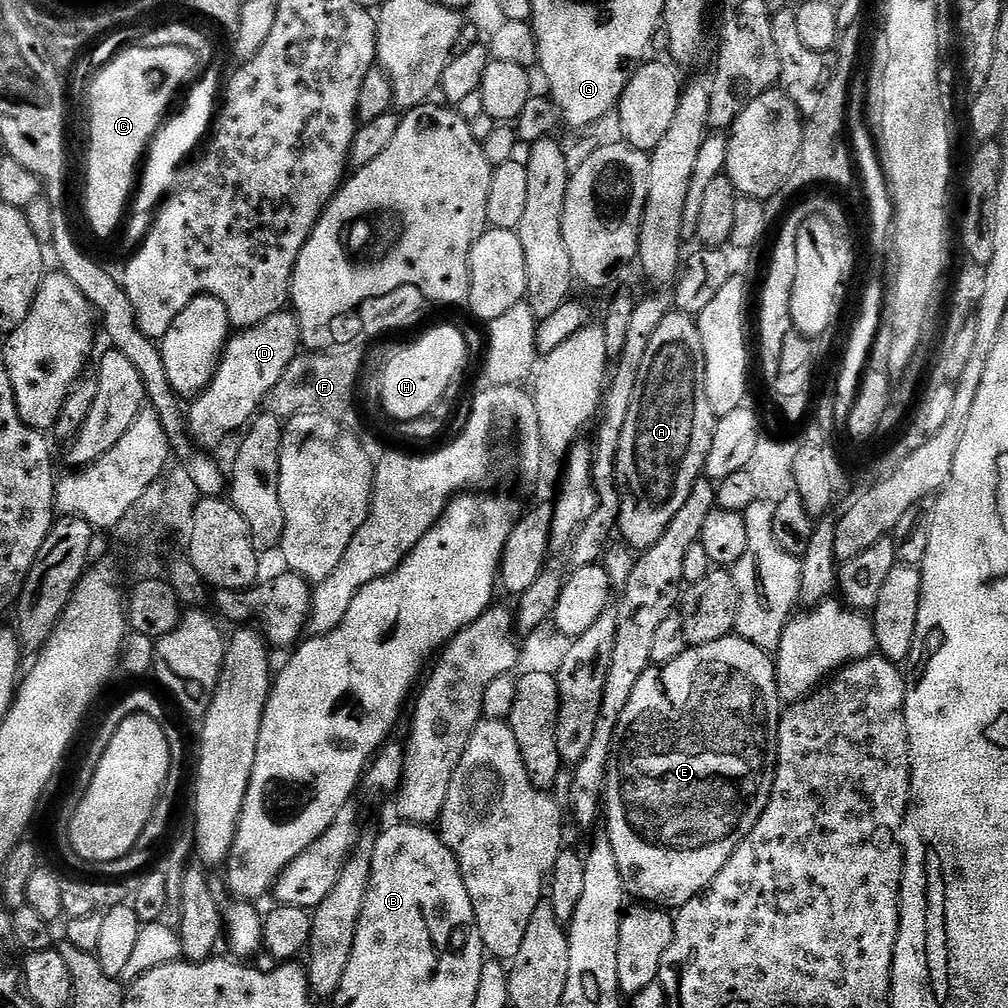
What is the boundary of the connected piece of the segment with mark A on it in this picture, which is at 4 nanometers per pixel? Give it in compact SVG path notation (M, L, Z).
M672 311L662 318L646 354L638 366L638 382L634 384L634 398L630 398L630 414L626 426L622 426L622 440L618 442L616 455L616 489L620 492L620 513L615 527L619 538L632 550L643 550L654 546L658 538L670 526L674 514L686 506L686 498L694 490L696 481L701 479L706 454L712 445L717 417L708 409L708 400L702 394L702 380L698 375L698 360L688 349L688 340L695 341L698 328L693 317Z

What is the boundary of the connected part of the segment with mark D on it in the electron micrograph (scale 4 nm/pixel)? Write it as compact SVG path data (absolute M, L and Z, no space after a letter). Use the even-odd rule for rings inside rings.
M284 310L275 312L273 316L263 320L261 324L237 331L235 335L236 337L233 335L225 344L223 355L212 380L205 386L204 391L191 401L191 404L193 403L192 409L188 408L186 412L188 433L192 440L204 450L218 449L231 437L228 436L231 432L238 431L237 433L239 433L261 411L262 405L274 390L274 386L282 378L286 366L290 366L290 362L301 351L302 329L297 324L295 315Z

